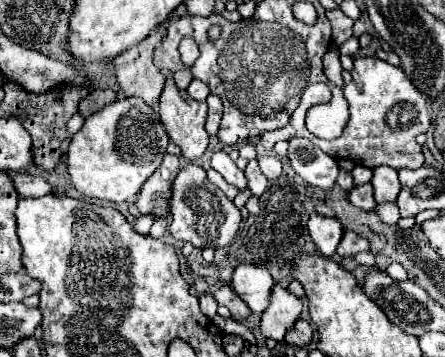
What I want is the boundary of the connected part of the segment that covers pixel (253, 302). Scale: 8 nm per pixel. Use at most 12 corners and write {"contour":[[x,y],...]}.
{"contour":[[239,264],[231,288],[257,316],[269,308],[275,280]]}

